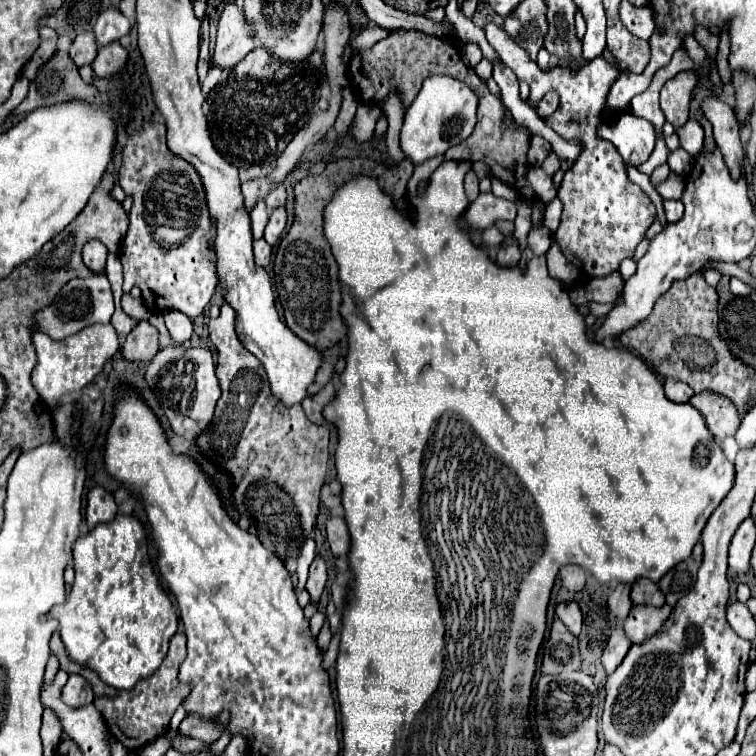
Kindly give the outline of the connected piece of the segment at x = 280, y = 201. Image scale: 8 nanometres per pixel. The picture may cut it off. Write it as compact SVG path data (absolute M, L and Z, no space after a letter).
M278 184L276 188L272 188L264 200L266 200L268 210L274 210L274 208L284 206L284 202L286 202L286 190L284 190L284 186Z

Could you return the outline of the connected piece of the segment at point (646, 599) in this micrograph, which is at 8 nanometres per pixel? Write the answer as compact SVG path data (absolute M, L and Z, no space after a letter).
M640 578L634 582L632 588L632 602L634 604L652 604L652 606L662 606L664 604L664 594L660 594L660 588L656 582L648 578Z

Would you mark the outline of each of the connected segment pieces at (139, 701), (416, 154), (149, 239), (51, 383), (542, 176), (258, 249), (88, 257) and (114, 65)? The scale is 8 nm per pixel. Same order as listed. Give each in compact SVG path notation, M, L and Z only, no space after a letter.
M176 632L170 638L170 648L162 666L150 678L144 678L144 682L138 682L132 690L118 690L118 694L112 698L106 698L106 696L94 698L94 706L100 710L110 734L126 750L138 752L150 740L158 738L168 730L174 710L184 702L184 698L192 690L192 686L184 686L178 682L178 668L184 662L184 658L186 658L186 634Z
M428 76L422 82L422 88L414 102L406 110L404 126L400 132L400 146L404 154L414 162L422 164L432 156L444 154L448 148L460 144L468 138L476 126L476 108L478 96L470 86L452 78L452 76Z
M150 124L128 138L118 184L134 200L128 232L118 250L124 266L124 292L138 286L146 308L154 314L178 310L188 318L198 318L218 282L208 250L212 224L204 186L188 162L168 152L164 124Z
M110 324L88 326L78 334L64 338L62 342L48 338L42 332L34 332L32 342L38 354L38 364L32 370L32 384L40 394L40 398L48 404L58 404L62 394L70 394L88 386L104 370L104 364L112 360L120 348L118 334Z
M540 166L538 168L532 168L532 180L530 180L530 170L526 175L526 180L529 182L536 196L540 198L540 202L550 202L552 198L556 198L558 194L558 184L554 184L552 176L548 176Z
M264 238L254 242L254 262L260 268L266 268L270 264L270 256L272 256L272 246L268 242L264 242Z
M92 240L92 242L86 242L86 244L84 244L82 260L84 260L84 264L86 264L94 274L100 274L100 272L104 270L106 256L108 256L108 250L106 250L106 246L104 246L100 240Z
M112 42L98 50L98 56L92 62L92 70L100 78L118 74L126 64L126 58L128 58L128 52L120 46L120 42Z

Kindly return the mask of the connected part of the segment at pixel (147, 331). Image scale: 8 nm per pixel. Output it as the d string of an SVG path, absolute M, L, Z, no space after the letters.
M138 322L138 326L126 336L122 344L122 356L130 362L150 362L158 352L158 330L148 322Z

